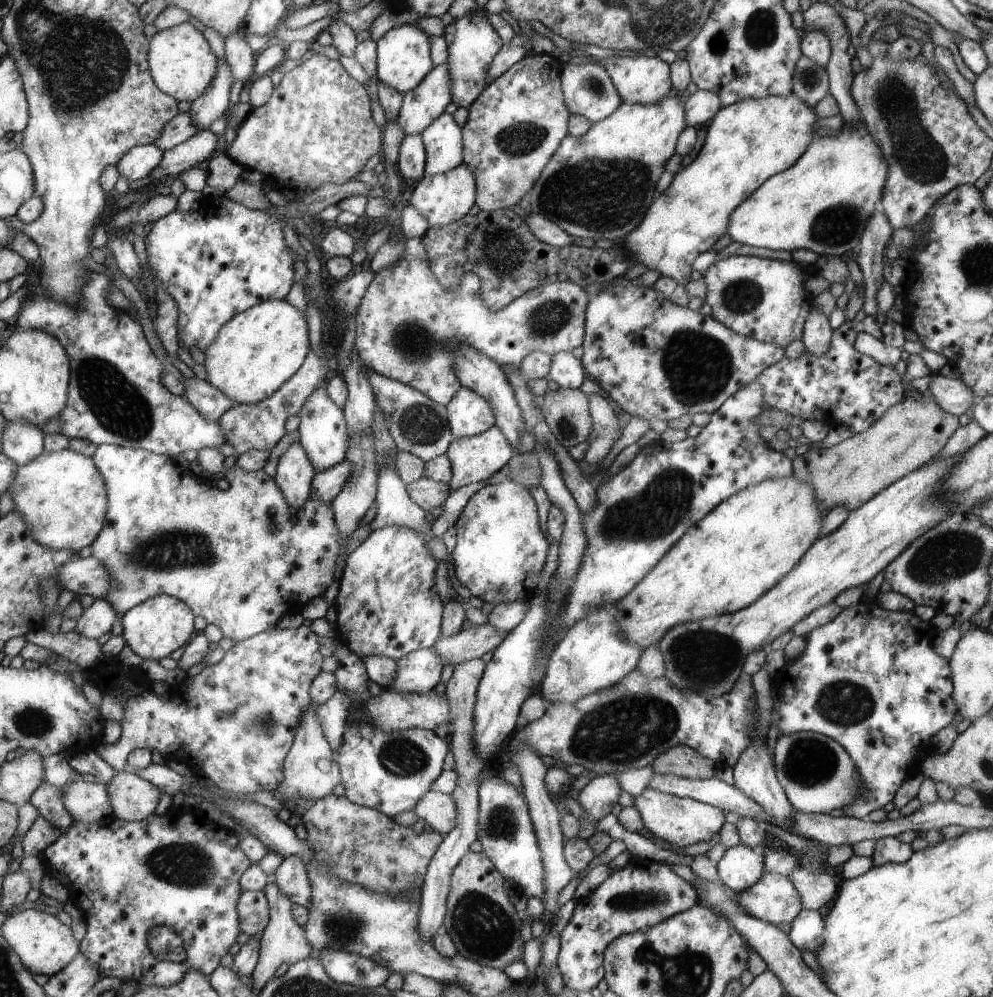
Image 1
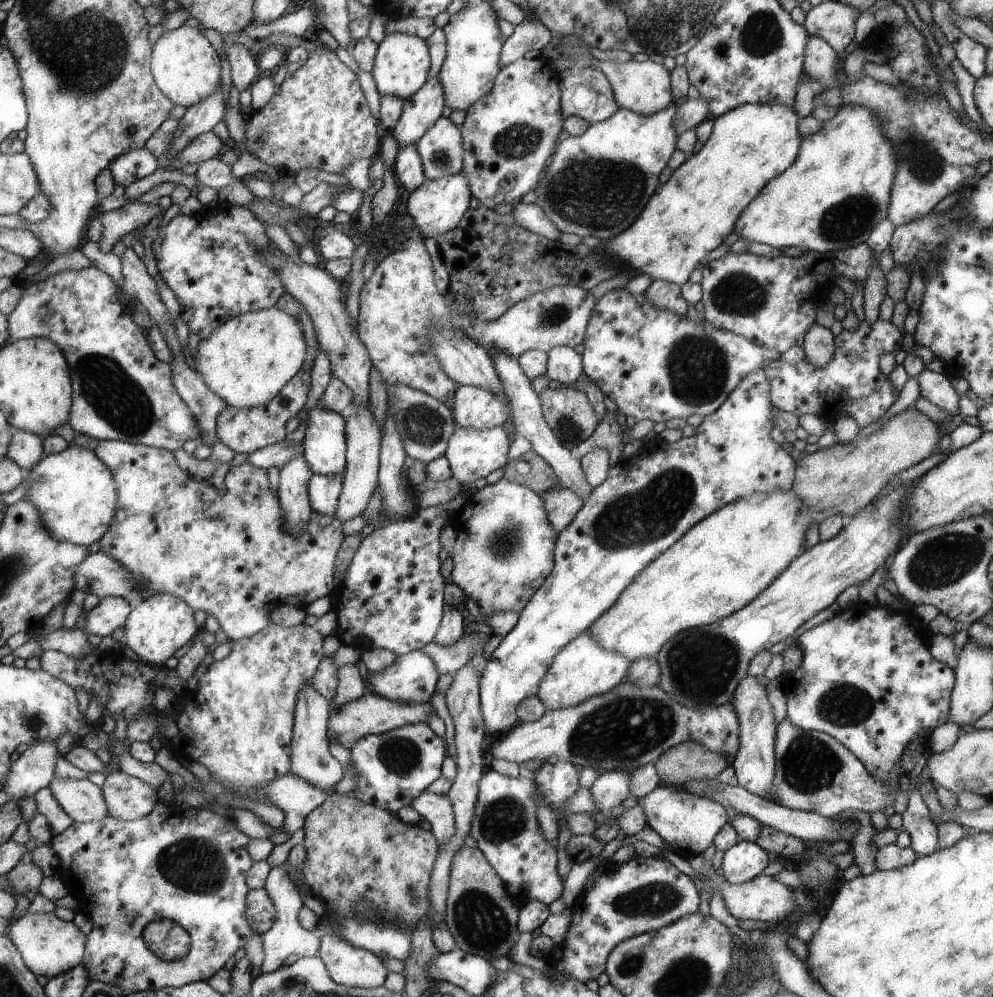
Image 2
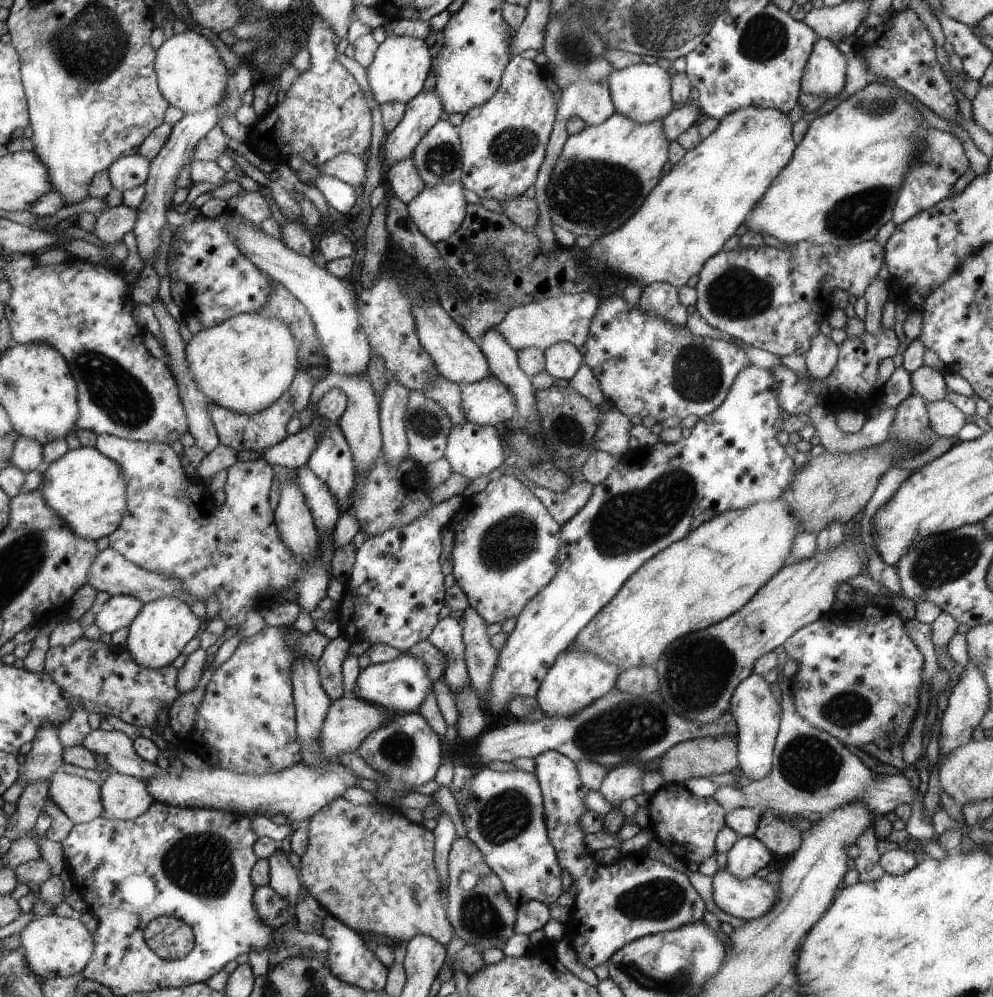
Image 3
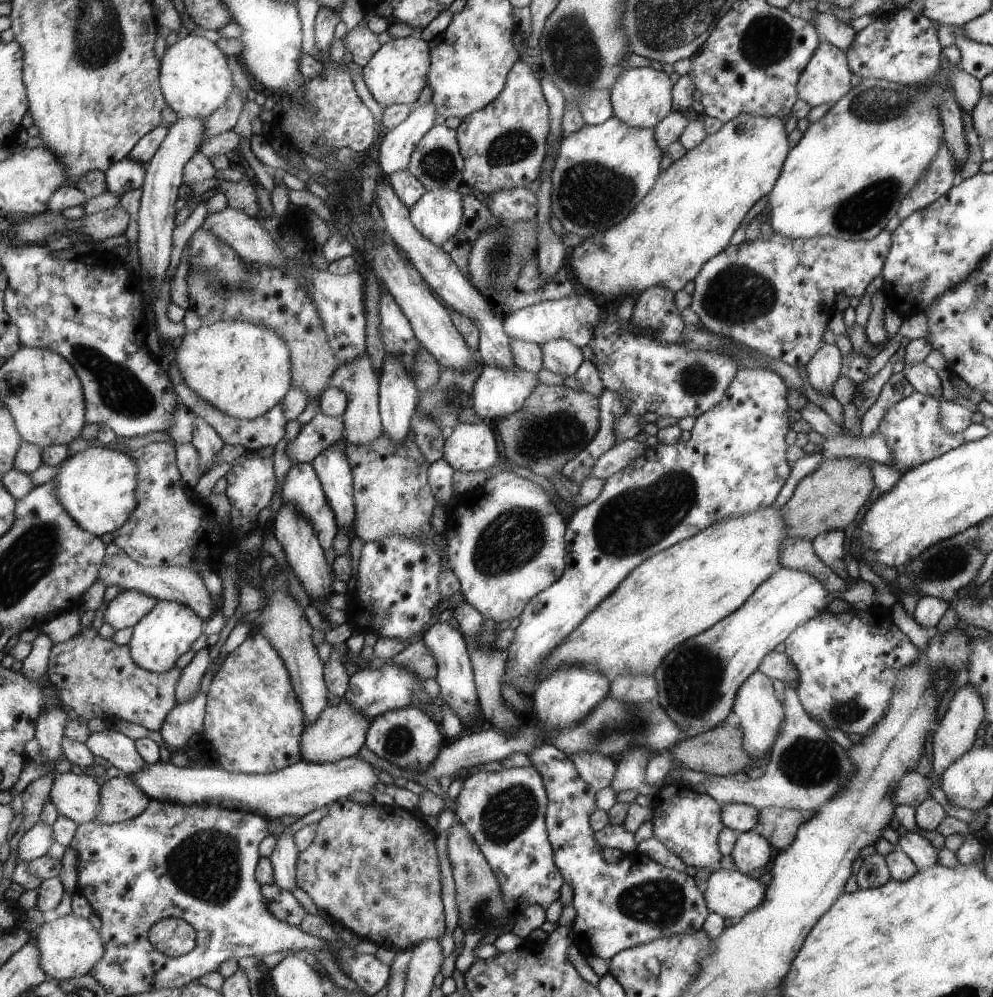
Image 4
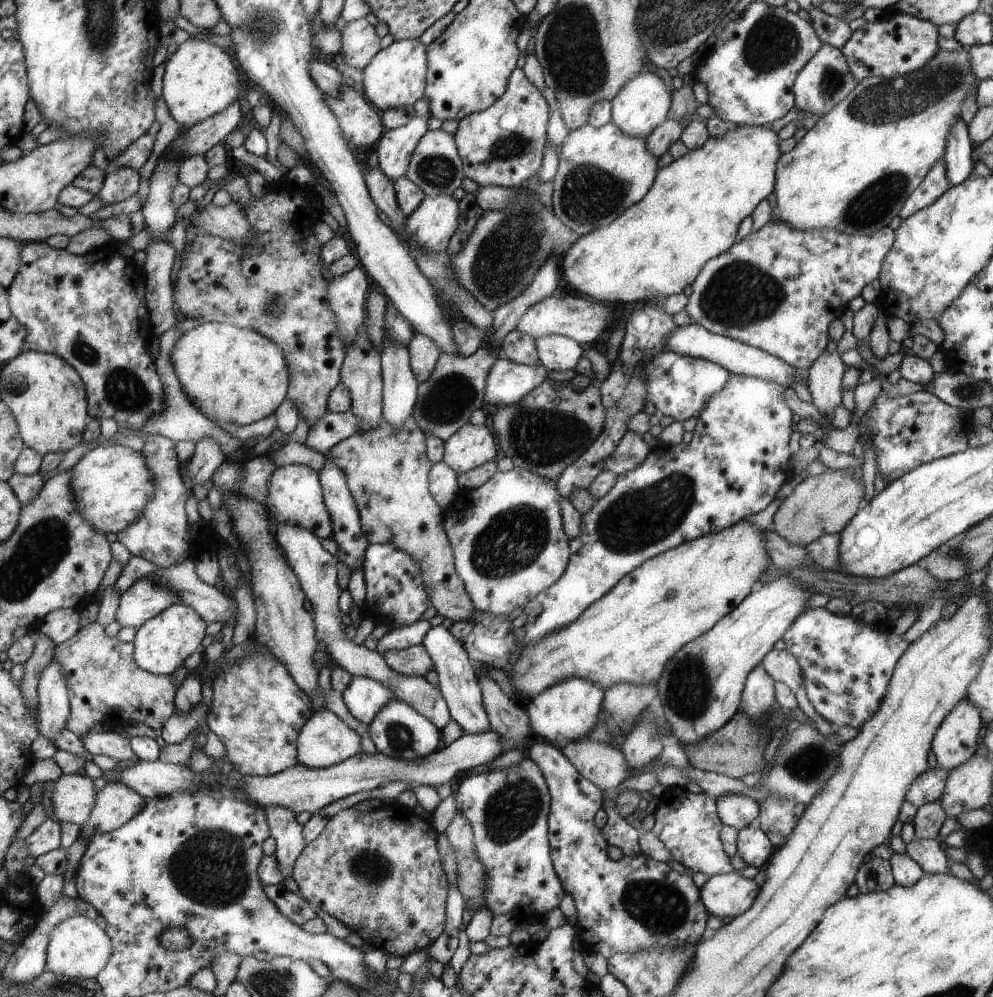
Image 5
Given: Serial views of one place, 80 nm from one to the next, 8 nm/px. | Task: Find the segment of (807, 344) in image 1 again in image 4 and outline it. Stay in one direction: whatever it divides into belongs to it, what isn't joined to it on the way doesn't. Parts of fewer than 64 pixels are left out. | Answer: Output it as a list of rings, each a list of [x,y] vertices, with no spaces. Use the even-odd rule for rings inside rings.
[[[824,344],[804,366],[809,384],[817,391],[832,396],[833,382],[840,376],[842,353],[835,345]]]

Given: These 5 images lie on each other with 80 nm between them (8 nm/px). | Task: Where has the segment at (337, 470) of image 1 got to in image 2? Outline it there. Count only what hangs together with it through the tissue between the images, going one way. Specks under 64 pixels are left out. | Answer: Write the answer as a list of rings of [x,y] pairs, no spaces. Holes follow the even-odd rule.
[[[314,474],[309,481],[308,489],[312,499],[312,507],[321,516],[336,516],[340,496],[344,487],[344,474]]]

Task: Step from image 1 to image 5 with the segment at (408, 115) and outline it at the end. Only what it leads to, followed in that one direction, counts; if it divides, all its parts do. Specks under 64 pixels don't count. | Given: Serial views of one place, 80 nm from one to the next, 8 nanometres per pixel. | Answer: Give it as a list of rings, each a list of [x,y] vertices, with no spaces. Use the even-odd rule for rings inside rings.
[[[416,116],[403,127],[385,130],[377,140],[378,166],[394,182],[408,173],[412,154],[427,131],[429,117]]]

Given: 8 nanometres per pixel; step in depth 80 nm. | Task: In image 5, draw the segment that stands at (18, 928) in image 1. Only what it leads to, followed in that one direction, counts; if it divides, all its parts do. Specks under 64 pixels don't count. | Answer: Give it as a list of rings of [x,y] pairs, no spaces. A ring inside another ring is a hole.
[[[75,915],[52,930],[46,968],[57,975],[67,975],[74,979],[97,978],[111,960],[113,951],[112,936],[105,929],[91,918]]]

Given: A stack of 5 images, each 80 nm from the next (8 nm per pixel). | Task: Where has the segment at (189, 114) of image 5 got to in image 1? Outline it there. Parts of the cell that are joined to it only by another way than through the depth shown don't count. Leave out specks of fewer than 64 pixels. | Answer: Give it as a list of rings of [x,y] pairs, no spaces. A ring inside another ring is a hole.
[[[185,21],[157,32],[150,41],[150,71],[159,88],[178,101],[193,104],[211,86],[220,65],[213,47],[207,42],[206,32]]]

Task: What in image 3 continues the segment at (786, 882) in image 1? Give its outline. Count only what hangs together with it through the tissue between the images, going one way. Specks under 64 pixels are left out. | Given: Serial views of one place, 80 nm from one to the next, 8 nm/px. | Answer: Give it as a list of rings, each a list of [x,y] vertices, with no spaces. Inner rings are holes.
[[[717,868],[711,880],[714,904],[719,910],[745,921],[764,915],[780,899],[778,884],[754,875],[740,879],[727,872],[726,868]]]

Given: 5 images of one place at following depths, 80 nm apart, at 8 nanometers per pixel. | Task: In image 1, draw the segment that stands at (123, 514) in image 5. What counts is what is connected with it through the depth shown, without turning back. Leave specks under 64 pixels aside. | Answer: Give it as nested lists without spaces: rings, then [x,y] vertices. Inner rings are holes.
[[[67,448],[55,452],[44,450],[31,463],[20,465],[15,480],[10,483],[7,491],[13,494],[16,509],[30,526],[30,535],[33,535],[40,545],[50,549],[67,549],[77,553],[85,546],[91,546],[107,524],[109,499],[105,477],[95,464],[94,457],[73,449]]]

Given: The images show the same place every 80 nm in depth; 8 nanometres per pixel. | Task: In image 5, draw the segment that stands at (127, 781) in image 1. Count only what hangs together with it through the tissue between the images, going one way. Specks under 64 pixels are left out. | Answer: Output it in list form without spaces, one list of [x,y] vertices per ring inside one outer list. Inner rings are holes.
[[[107,779],[106,785],[98,792],[96,807],[92,810],[92,815],[88,822],[83,826],[82,835],[76,838],[75,844],[70,846],[70,867],[63,876],[76,876],[76,870],[79,863],[88,849],[89,838],[97,833],[108,833],[124,824],[127,824],[134,816],[141,814],[146,805],[146,797],[140,792],[133,790],[129,785],[123,784],[119,781],[111,781]]]

